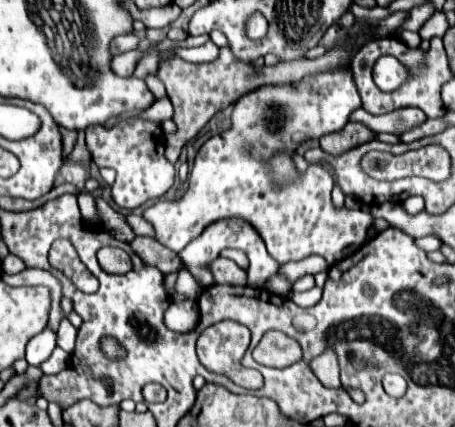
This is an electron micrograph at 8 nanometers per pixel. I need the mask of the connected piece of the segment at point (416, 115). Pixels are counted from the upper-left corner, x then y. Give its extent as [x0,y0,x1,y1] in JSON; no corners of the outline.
[398,108,426,124]

